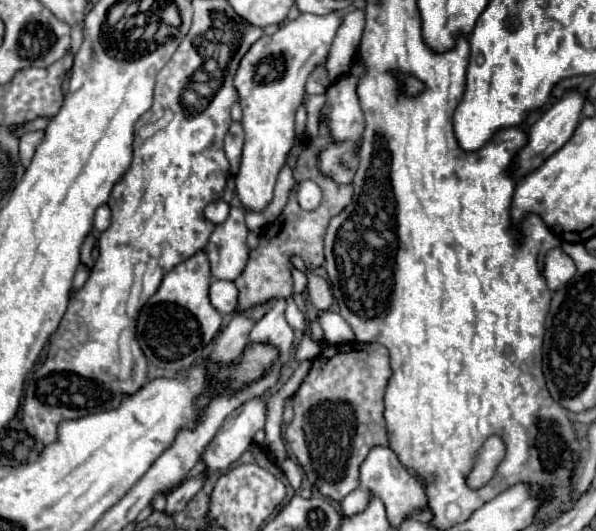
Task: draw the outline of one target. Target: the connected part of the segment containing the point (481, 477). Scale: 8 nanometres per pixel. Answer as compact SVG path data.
M490 436L490 438L484 442L484 446L478 450L476 466L474 466L474 470L470 472L470 476L468 476L468 484L470 484L472 488L484 486L484 484L492 478L498 462L500 462L502 458L504 458L504 442L502 442L498 436Z

